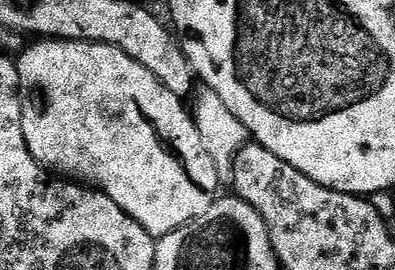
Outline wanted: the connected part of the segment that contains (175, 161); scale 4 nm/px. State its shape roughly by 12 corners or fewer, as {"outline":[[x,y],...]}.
{"outline":[[107,43],[16,62],[40,166],[149,235],[204,217],[193,114]]}

